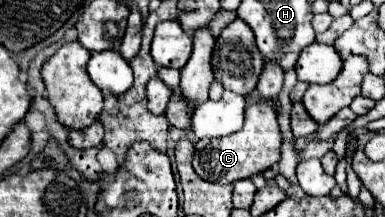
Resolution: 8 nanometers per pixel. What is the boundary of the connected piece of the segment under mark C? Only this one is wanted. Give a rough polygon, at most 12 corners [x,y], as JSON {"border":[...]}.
{"border":[[268,102],[242,130],[198,140],[192,166],[234,184],[278,164],[282,132]]}

